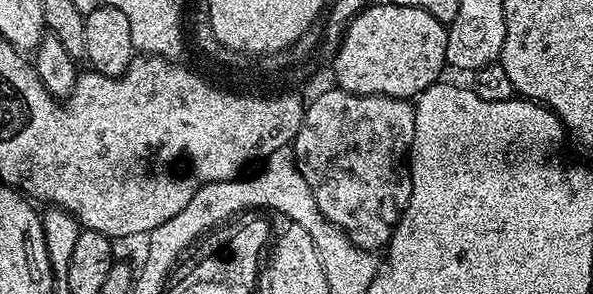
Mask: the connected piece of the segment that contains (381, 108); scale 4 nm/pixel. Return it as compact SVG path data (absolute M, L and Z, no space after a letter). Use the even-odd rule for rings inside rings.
M330 86L308 101L299 134L292 142L293 162L311 190L319 210L349 236L352 244L366 250L384 249L413 193L407 157L415 134L415 110L409 100L394 96L351 94Z

